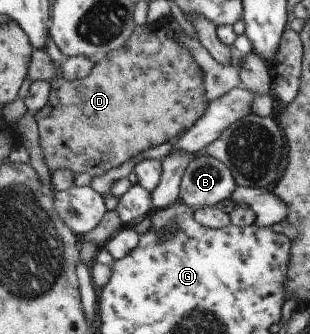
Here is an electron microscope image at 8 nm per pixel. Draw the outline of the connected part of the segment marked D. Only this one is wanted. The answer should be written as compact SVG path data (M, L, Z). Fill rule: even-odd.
M170 18L136 26L133 34L117 49L107 51L94 61L94 68L82 79L51 80L48 101L34 115L39 130L43 163L49 171L67 169L71 173L87 173L93 178L120 166L139 152L169 141L189 130L205 113L209 101L205 97L202 72L171 31Z

